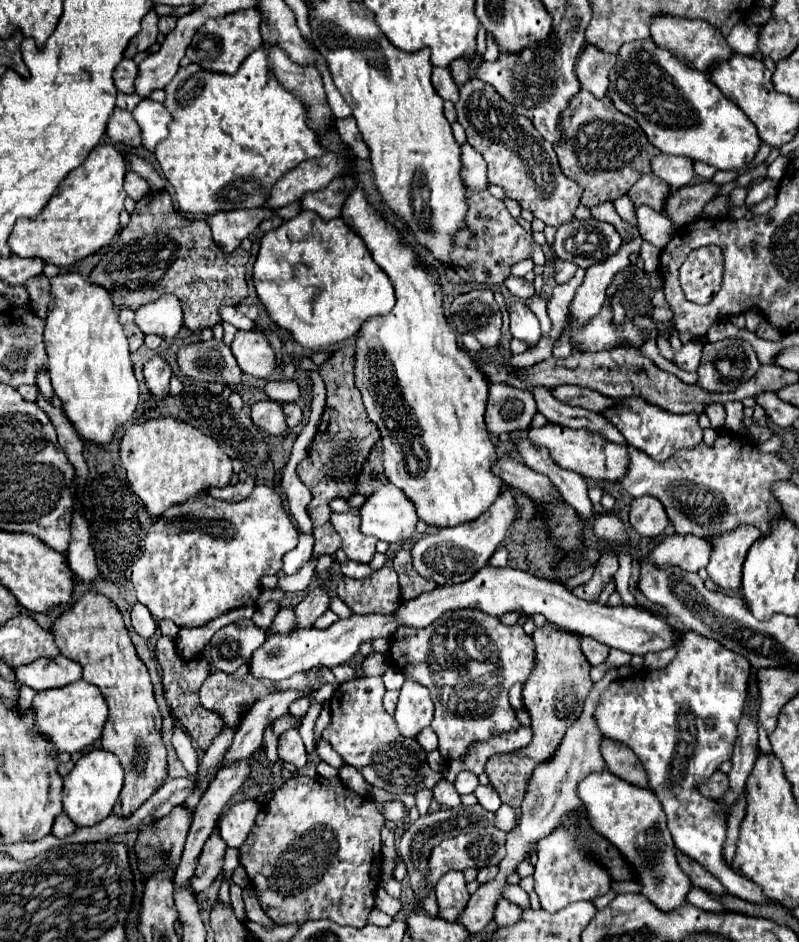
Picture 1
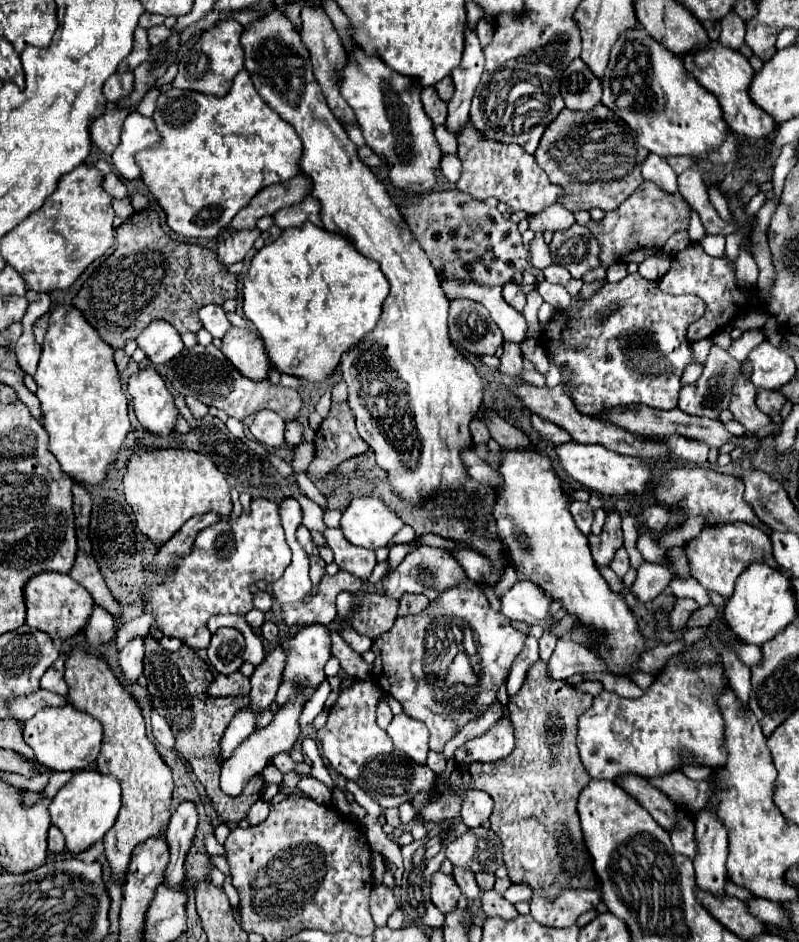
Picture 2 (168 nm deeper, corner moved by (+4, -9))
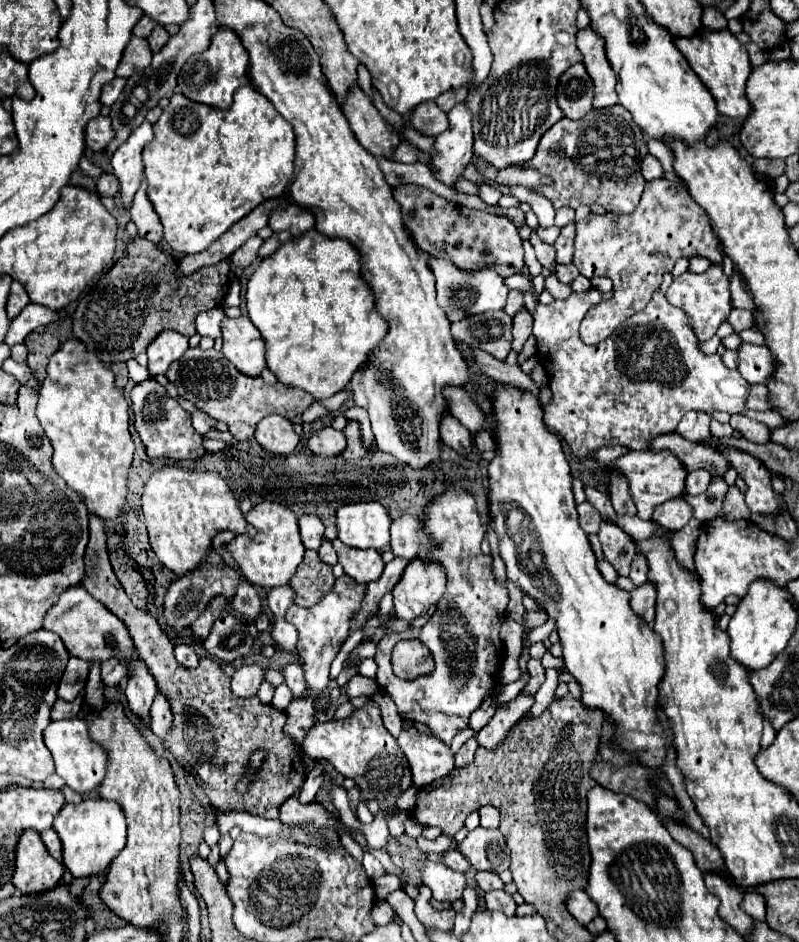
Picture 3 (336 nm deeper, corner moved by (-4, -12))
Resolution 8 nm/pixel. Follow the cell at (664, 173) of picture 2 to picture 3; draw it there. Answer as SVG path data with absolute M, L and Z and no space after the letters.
M652 154L644 156L644 160L642 160L642 166L640 166L640 170L642 170L642 176L644 176L646 180L662 178L662 174L664 174L664 170L662 170L662 164L660 164L660 160L658 160L658 158L654 158Z

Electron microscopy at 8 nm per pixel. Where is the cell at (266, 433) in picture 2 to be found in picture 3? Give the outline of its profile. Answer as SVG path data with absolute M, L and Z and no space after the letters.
M272 414L256 426L256 442L272 454L290 454L296 450L300 436L294 432L288 418Z

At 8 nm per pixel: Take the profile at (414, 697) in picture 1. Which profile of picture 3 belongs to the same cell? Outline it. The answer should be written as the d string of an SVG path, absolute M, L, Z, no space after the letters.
M402 730L398 736L398 746L406 754L412 772L412 784L416 788L424 788L426 784L448 776L454 768L454 754L448 744L438 740L436 736L426 736L412 730Z

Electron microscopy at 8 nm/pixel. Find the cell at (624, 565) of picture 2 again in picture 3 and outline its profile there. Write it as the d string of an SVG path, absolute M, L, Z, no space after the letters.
M602 522L598 530L598 538L602 542L604 558L616 568L620 576L628 576L630 564L636 556L634 552L634 540L618 526L612 522Z

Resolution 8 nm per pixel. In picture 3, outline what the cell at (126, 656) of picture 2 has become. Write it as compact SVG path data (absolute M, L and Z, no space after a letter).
M140 660L134 668L132 680L128 680L128 688L126 688L126 700L130 710L142 718L146 724L150 724L150 706L152 700L156 696L156 680L154 676L148 672L146 664Z

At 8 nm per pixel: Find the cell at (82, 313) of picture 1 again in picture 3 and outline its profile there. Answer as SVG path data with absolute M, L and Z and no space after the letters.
M68 340L50 358L36 416L54 446L54 470L82 496L90 514L102 520L118 518L126 504L134 440L128 430L128 402L114 386L112 370L104 368L82 342Z

